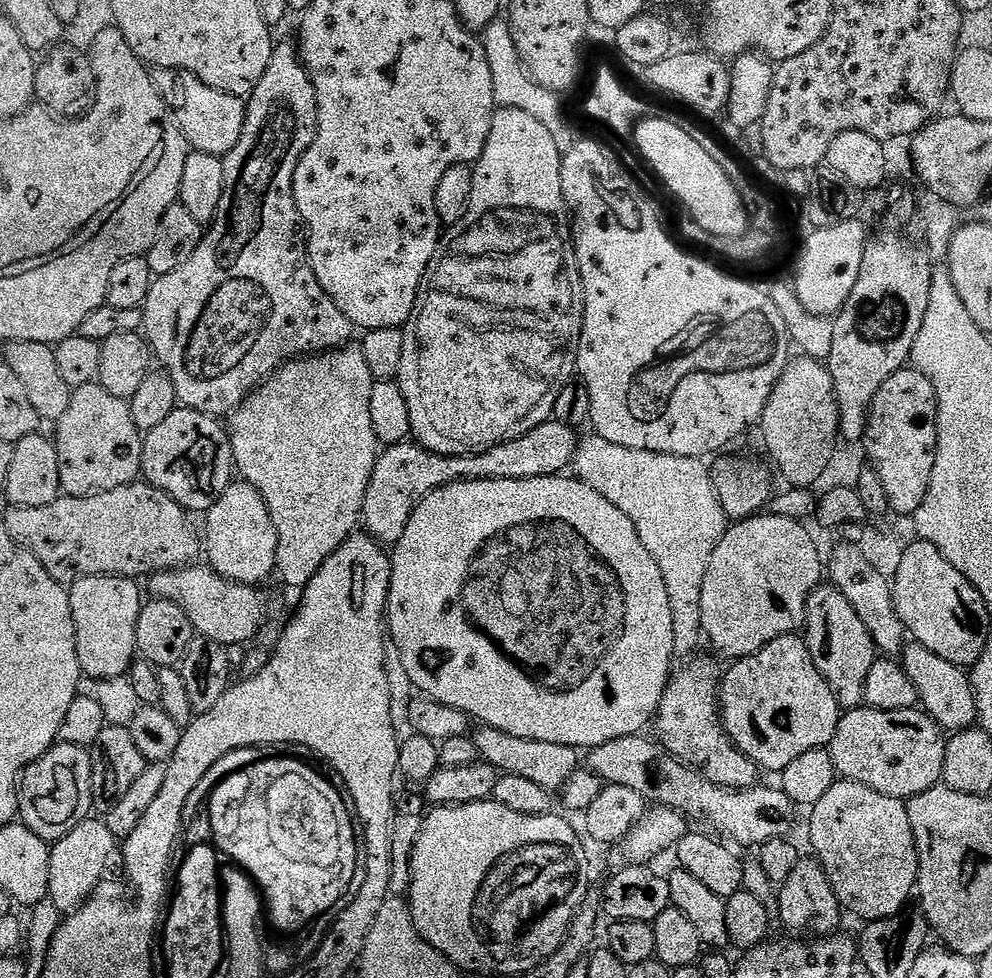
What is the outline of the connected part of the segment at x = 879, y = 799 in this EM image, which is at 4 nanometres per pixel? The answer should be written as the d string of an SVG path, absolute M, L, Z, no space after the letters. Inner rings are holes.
M837 779L826 795L811 805L812 817L808 820L808 836L812 839L815 859L824 867L826 878L845 913L861 916L861 921L881 920L905 911L908 899L913 899L920 879L920 859L910 826L910 814L905 801L878 794L853 780Z

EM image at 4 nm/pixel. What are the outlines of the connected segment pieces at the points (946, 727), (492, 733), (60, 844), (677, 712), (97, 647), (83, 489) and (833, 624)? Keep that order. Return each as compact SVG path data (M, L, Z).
M915 642L905 643L902 667L916 688L923 711L945 733L960 732L976 724L976 699L969 673L965 669L954 666L954 662L946 662L946 658L938 658L934 650L926 650L926 646Z
M480 726L471 733L474 746L478 746L478 754L483 763L494 766L501 774L514 774L521 778L527 778L529 782L535 782L542 786L542 790L553 794L559 793L563 788L566 778L574 774L578 767L577 749L570 746L562 746L558 742L538 742L530 738L518 738L514 734L506 734L506 730Z
M89 818L83 820L70 834L51 845L50 882L48 883L48 899L58 906L61 914L71 914L90 898L92 891L99 886L104 872L108 868L108 859L117 855L118 841L110 834L107 823L103 819Z
M696 658L669 679L654 717L655 739L673 756L703 772L723 788L750 788L757 783L754 761L732 743L718 715L718 676L706 661Z
M87 576L71 585L68 597L74 614L74 638L78 650L81 673L90 680L108 680L127 677L128 669L137 659L136 631L138 614L142 607L140 588L135 579L126 576Z
M99 382L73 391L70 406L55 425L54 435L63 495L94 496L141 479L144 436L134 426L128 406L129 401L114 398Z
M834 587L815 588L808 599L802 635L814 658L814 666L818 666L830 690L834 690L841 709L861 707L864 704L866 674L870 674L870 666L874 666L878 653L876 644L870 638L870 630L866 630L854 606L850 606L850 602L846 602L846 598L842 598Z

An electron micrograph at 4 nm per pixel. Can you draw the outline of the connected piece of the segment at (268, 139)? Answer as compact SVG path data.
M277 43L273 47L270 66L266 66L266 74L262 74L258 86L252 91L251 96L247 97L246 107L248 113L242 130L242 138L238 142L238 146L234 146L234 150L223 157L226 182L222 190L222 202L218 202L218 214L212 219L210 227L205 231L204 241L198 246L198 250L194 250L190 262L178 266L178 270L174 270L174 274L166 274L153 279L152 289L142 309L144 313L142 335L152 347L152 355L158 361L159 367L174 382L174 394L177 401L183 407L192 408L196 412L217 418L224 418L235 412L236 407L250 393L256 391L276 369L281 368L289 360L330 352L333 348L342 348L353 339L352 332L354 333L354 325L350 322L350 318L346 318L346 314L342 314L342 310L338 310L338 306L334 306L330 294L326 294L326 290L322 290L322 286L314 274L312 264L308 260L306 232L302 227L300 212L296 209L294 174L298 170L298 162L306 154L306 150L316 137L318 110L316 109L316 87L303 60L300 59L300 49L295 43Z

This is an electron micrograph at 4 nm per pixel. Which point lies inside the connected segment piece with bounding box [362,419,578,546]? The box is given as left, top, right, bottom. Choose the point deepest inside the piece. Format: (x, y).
(404, 474)

